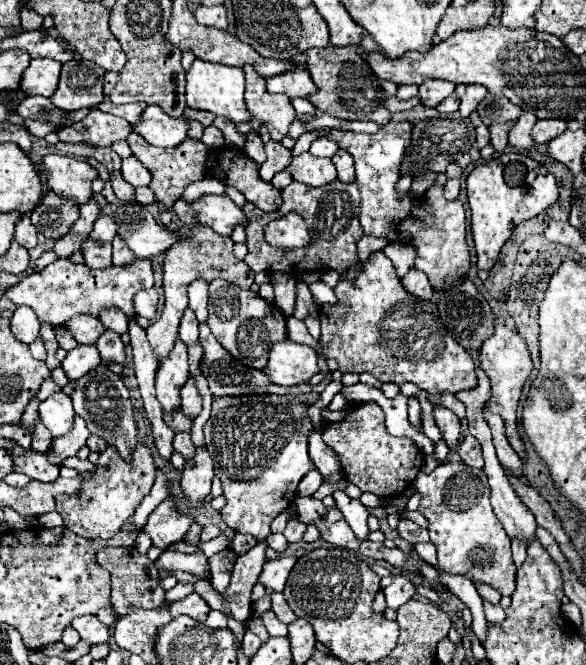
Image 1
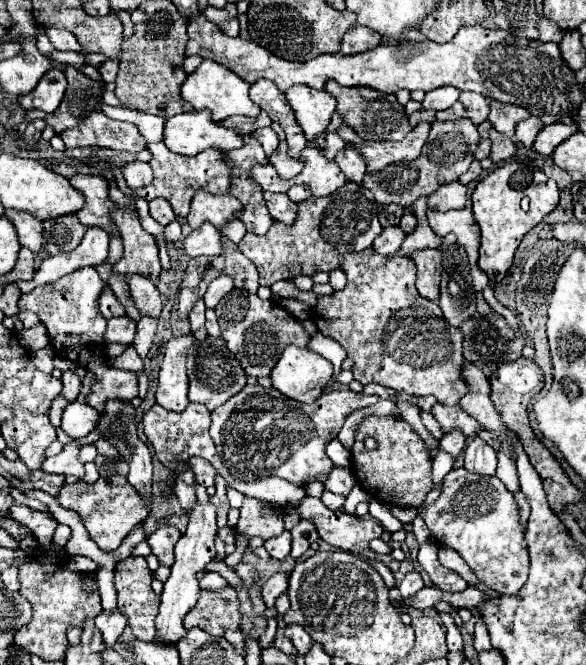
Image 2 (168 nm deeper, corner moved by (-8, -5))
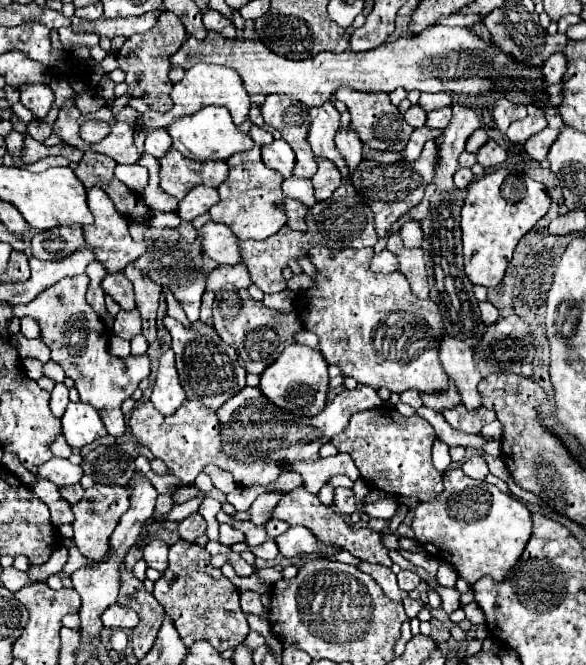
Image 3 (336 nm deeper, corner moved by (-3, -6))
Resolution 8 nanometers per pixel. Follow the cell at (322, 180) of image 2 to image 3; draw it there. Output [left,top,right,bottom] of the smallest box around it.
[311,158,343,202]

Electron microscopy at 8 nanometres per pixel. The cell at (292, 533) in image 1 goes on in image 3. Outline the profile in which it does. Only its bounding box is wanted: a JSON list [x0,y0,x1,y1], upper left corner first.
[275,526,317,558]

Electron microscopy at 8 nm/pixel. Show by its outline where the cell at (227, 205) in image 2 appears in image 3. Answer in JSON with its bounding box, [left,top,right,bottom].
[177,186,219,222]

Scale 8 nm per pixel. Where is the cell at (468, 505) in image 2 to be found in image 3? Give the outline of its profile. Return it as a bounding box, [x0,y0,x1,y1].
[411,470,533,584]

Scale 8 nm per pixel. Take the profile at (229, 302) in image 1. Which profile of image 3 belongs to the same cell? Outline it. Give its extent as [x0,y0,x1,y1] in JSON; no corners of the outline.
[213,288,303,374]

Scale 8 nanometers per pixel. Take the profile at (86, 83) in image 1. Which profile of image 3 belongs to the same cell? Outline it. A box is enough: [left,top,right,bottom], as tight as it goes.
[27,120,53,142]

